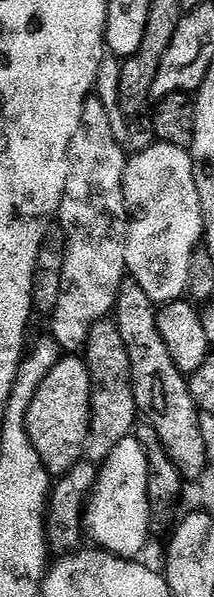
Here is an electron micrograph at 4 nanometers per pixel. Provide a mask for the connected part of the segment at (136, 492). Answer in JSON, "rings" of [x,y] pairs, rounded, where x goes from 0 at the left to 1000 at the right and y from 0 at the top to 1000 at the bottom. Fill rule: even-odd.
{"rings":[[[636,732],[556,739],[537,752],[467,777],[453,811],[425,816],[407,848],[388,864],[388,883],[439,903],[449,915],[514,930],[556,930],[575,936],[621,936],[678,916],[696,903],[706,878],[692,829],[696,779],[682,744],[659,744]]]}

